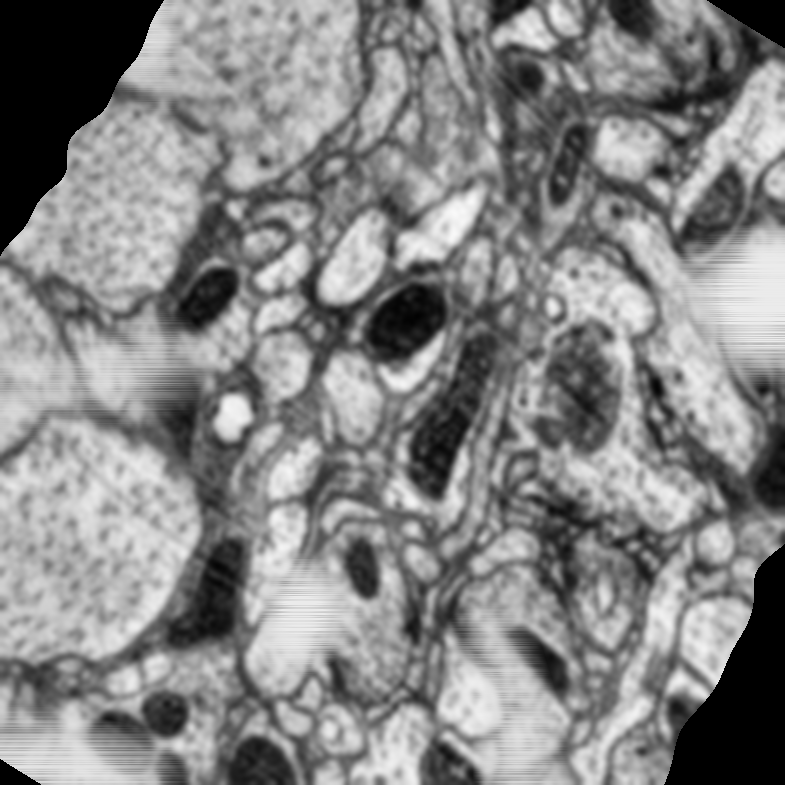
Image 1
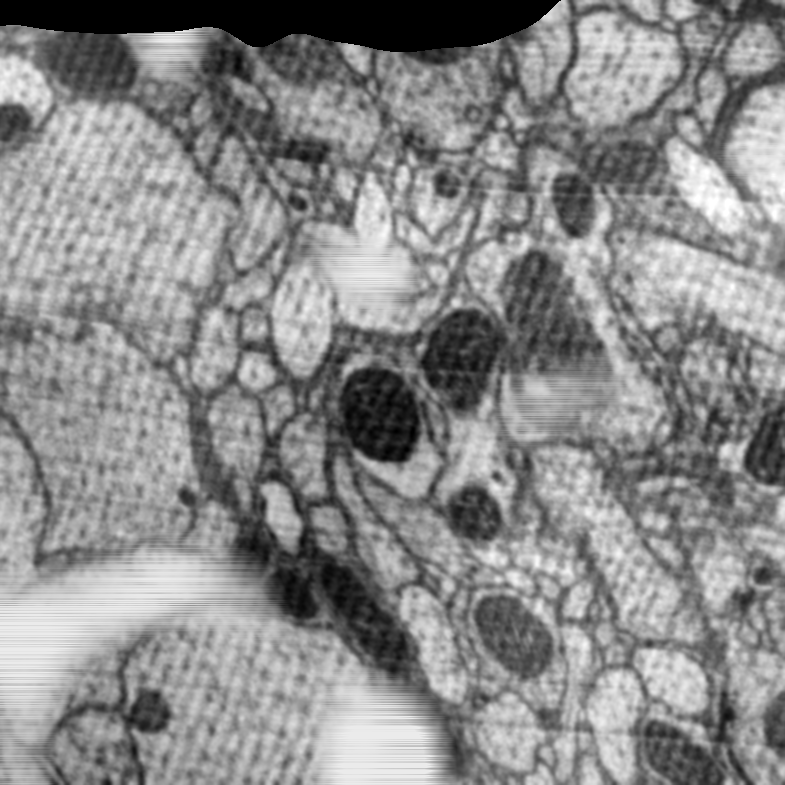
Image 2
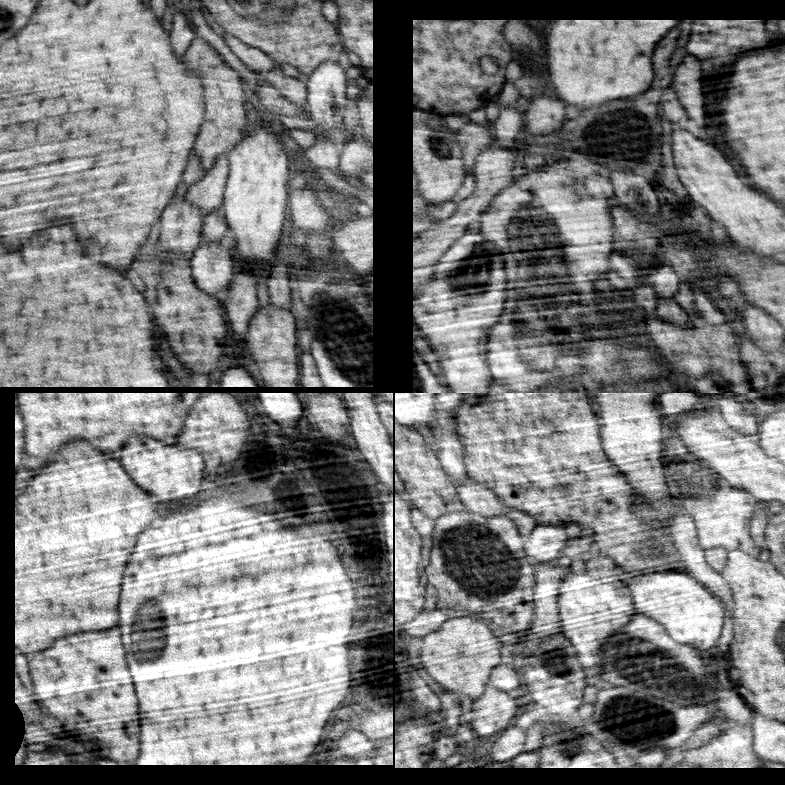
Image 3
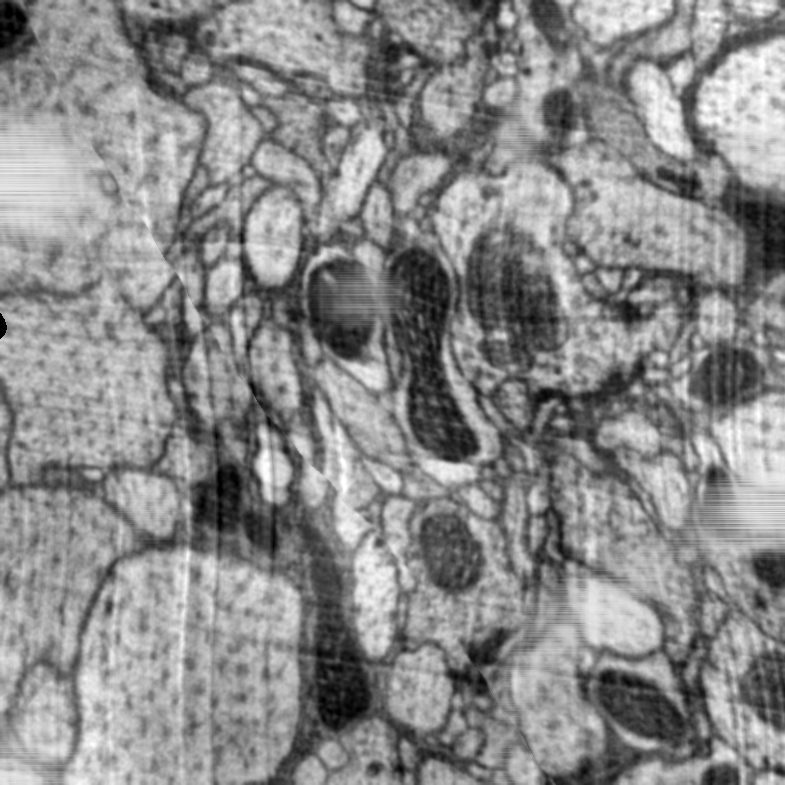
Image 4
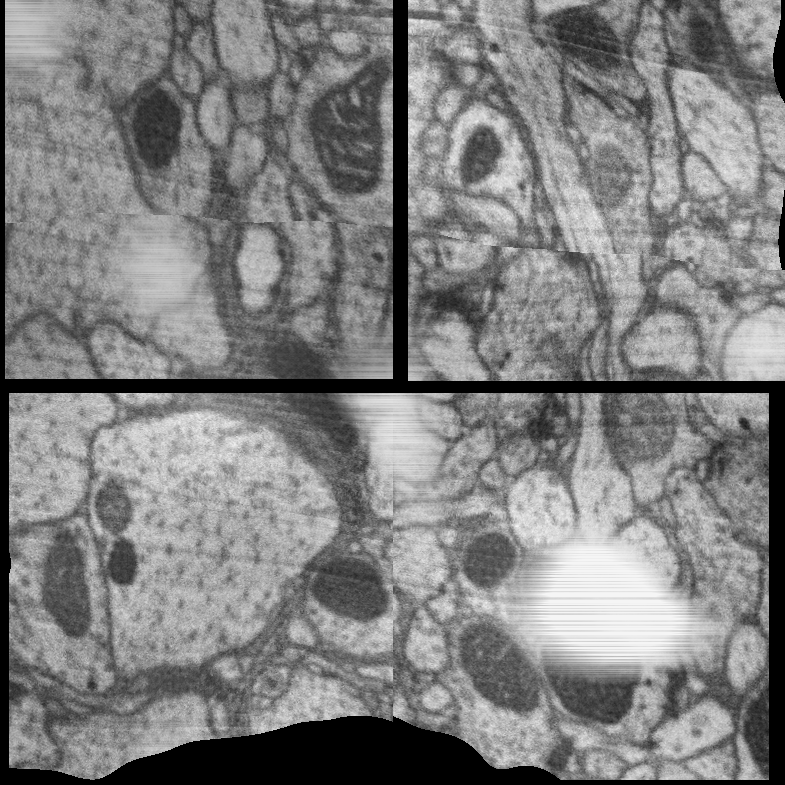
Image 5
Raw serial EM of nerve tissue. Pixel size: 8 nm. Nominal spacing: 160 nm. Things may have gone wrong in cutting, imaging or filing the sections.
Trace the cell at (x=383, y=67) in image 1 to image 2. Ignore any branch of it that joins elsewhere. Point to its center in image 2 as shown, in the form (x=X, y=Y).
(x=265, y=221)

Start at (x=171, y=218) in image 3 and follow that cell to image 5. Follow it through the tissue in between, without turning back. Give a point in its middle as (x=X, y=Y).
(x=188, y=73)

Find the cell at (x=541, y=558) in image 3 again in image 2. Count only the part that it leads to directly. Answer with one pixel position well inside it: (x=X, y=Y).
(x=575, y=602)

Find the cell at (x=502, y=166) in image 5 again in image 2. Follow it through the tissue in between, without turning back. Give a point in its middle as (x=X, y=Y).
(x=460, y=350)

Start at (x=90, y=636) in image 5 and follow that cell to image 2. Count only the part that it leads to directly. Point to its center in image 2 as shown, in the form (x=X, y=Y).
(x=94, y=751)

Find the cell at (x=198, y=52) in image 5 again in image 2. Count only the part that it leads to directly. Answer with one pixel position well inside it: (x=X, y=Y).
(x=251, y=286)

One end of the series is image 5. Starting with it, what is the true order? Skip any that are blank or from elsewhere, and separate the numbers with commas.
5, 3, 2, 4, 1

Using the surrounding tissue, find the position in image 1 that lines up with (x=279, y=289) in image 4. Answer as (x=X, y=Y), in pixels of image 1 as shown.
(x=351, y=293)

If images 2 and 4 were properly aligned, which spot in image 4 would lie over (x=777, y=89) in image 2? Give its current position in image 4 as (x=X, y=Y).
(x=767, y=44)

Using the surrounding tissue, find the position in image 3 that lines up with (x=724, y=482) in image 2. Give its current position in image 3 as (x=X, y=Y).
(x=709, y=413)

